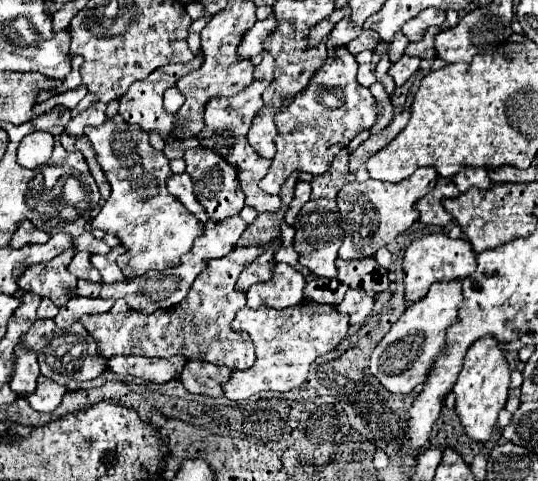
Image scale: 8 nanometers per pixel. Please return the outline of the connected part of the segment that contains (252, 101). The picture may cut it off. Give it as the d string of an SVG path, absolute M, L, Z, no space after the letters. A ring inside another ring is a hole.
M263 51L263 61L255 67L255 81L241 93L233 95L233 97L215 97L213 101L209 101L205 105L205 129L199 133L199 137L203 139L203 147L219 153L221 157L225 157L227 161L235 163L239 167L239 185L245 193L245 205L253 207L257 213L263 211L277 211L281 205L279 195L267 195L263 193L257 183L259 179L265 177L267 169L271 167L271 159L259 157L259 153L255 153L255 149L251 149L249 141L247 141L247 129L249 129L249 121L253 119L255 111L263 105L261 95L263 91L269 87L269 83L273 81L273 69L275 69L275 59L271 53Z

